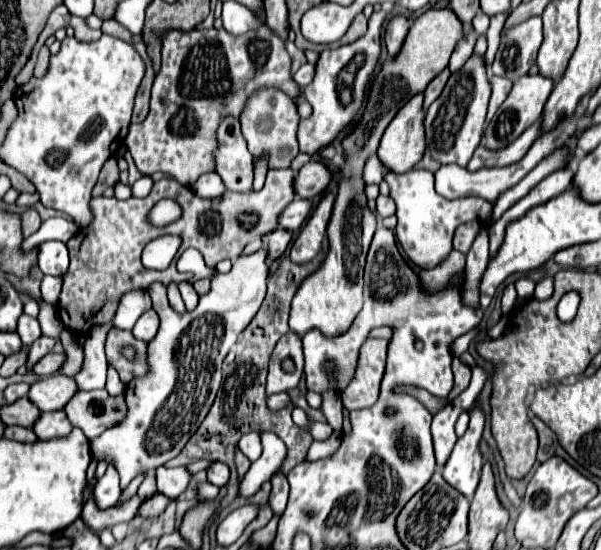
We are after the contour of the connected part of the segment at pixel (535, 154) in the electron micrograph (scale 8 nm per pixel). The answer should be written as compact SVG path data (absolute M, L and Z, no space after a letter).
M581 106L581 114L577 114L577 118L573 118L573 122L569 122L569 126L565 126L565 130L557 130L557 134L553 134L553 138L545 138L545 142L535 142L529 152L525 154L525 158L517 164L511 164L511 166L505 166L505 168L481 168L477 172L469 172L467 168L461 168L457 164L447 164L447 166L441 166L437 172L435 172L435 190L445 196L445 198L459 198L459 196L479 196L479 198L485 198L489 200L491 204L497 202L495 198L499 198L505 190L513 188L517 182L521 182L545 156L549 156L549 150L553 150L553 142L557 142L557 138L565 138L565 142L573 136L575 132L575 124L577 120L583 116L585 112L585 106Z

